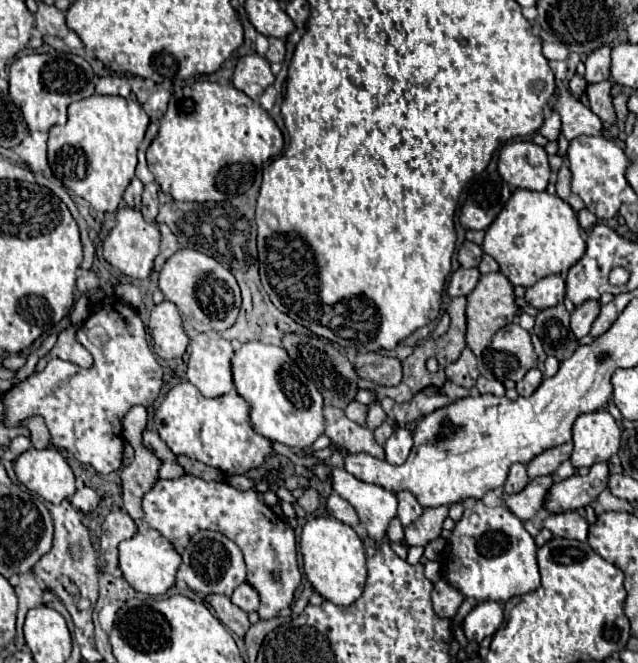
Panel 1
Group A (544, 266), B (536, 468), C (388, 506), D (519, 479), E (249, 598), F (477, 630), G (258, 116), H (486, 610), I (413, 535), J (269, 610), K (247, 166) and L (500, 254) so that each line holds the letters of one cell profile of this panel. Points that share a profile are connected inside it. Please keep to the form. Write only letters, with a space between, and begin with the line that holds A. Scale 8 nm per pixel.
A L
B
C
D
E
F H
G K
I
J

